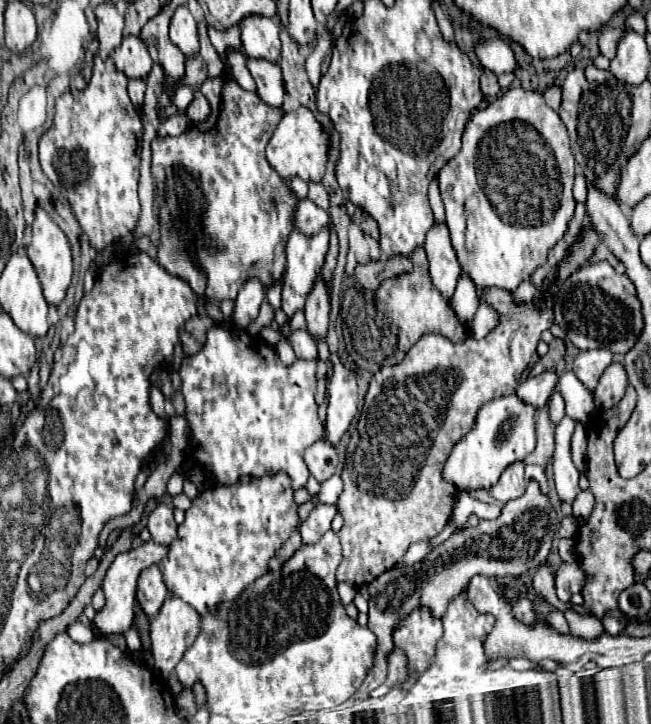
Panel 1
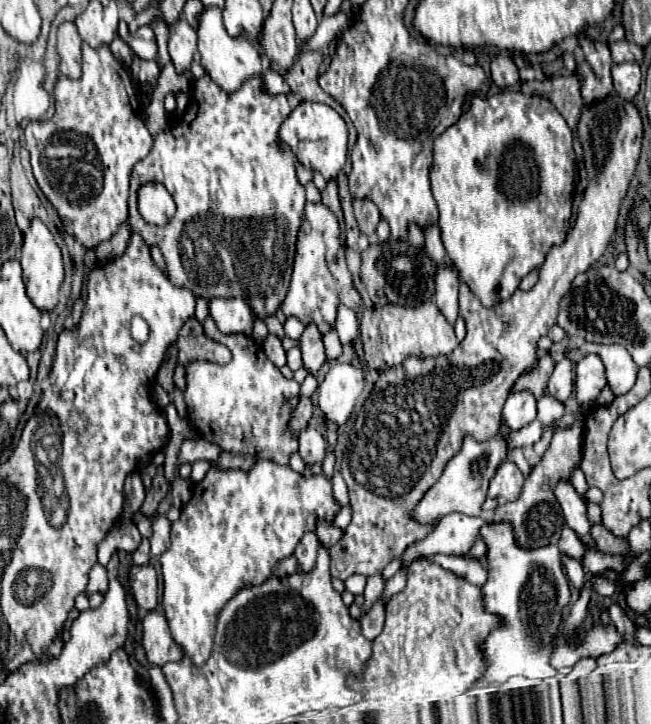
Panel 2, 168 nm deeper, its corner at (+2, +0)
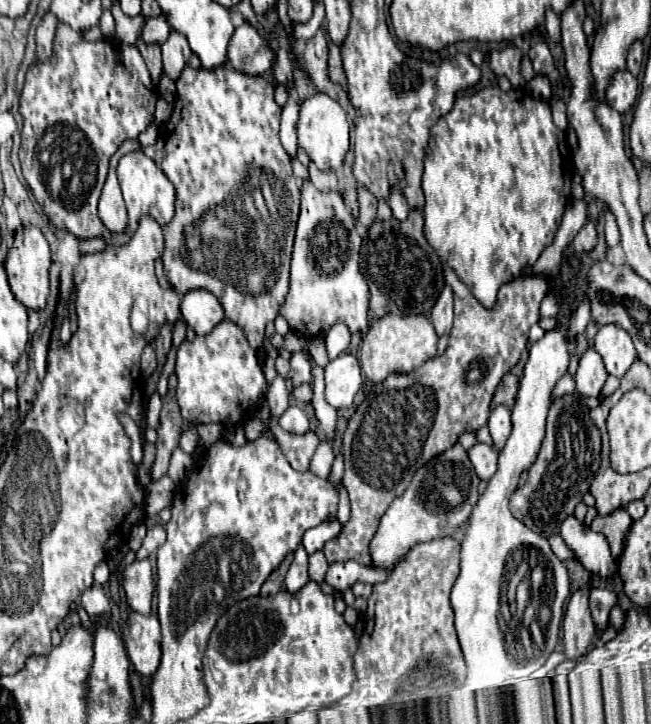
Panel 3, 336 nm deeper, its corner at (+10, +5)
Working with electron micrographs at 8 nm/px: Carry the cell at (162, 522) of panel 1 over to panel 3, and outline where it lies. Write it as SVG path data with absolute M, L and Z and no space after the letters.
M155 524L155 526L151 526L149 530L147 530L147 538L143 540L143 546L139 548L139 552L137 552L137 560L143 560L143 558L147 558L149 554L153 554L161 544L165 544L165 528L163 526L159 526L159 524Z

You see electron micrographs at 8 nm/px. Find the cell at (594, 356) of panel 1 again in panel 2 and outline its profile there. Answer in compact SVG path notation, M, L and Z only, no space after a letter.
M585 355L575 369L575 391L579 403L595 403L601 389L607 385L605 367L599 355Z

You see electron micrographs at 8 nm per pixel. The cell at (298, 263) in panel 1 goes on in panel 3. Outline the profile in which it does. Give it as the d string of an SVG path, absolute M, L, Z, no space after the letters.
M305 182L301 186L301 214L291 258L289 294L279 310L291 330L305 338L325 336L337 320L343 320L351 332L363 332L367 328L369 288L359 270L359 248L361 238L355 232L355 220L345 208L341 194L325 194L311 182Z

